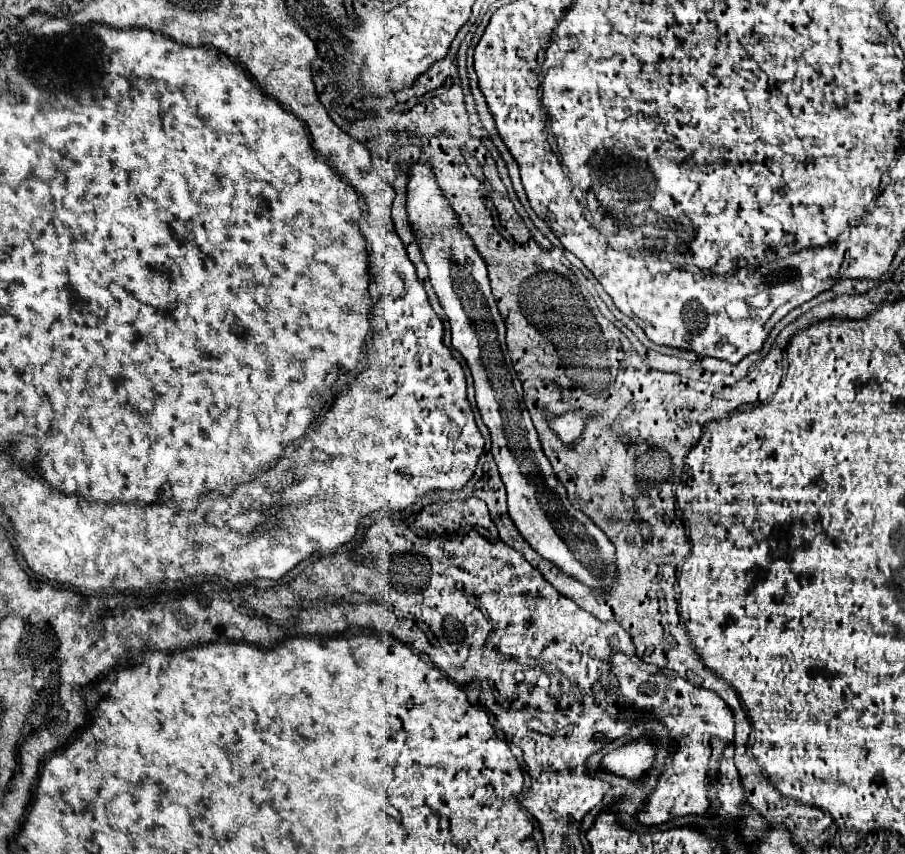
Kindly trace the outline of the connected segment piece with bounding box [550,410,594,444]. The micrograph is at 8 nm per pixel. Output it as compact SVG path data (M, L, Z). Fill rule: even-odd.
M578 410L578 412L566 412L562 416L556 416L550 420L550 428L562 438L564 444L574 444L582 430L584 430L584 424L588 420L588 416L594 416L594 414L588 414L584 410Z

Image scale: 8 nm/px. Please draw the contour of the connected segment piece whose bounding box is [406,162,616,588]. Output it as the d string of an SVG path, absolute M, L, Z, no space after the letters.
M422 162L406 164L410 172L406 200L408 222L428 266L430 284L450 320L452 346L464 356L474 376L476 404L492 434L492 454L508 490L510 518L540 556L590 588L604 588L616 576L614 546L586 514L572 506L566 488L558 482L542 452L536 428L524 404L522 382L512 368L506 348L506 324L490 290L486 262L478 254L472 238L462 230L448 198L436 186L430 166Z

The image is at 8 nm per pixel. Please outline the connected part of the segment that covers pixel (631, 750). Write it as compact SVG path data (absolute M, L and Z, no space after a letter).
M644 736L636 742L630 742L602 758L602 768L608 772L614 772L618 776L624 776L632 782L640 782L640 778L646 774L648 768L652 768L656 756L654 742Z

